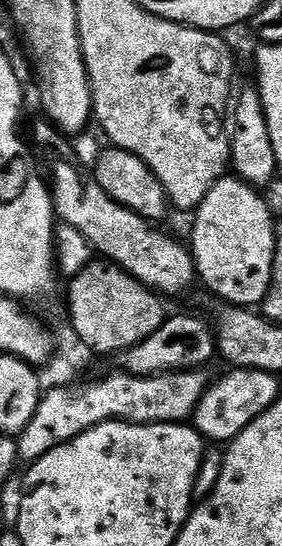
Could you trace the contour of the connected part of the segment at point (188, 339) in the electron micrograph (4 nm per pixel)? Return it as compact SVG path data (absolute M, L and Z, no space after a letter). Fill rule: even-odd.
M175 314L172 318L170 315L161 324L161 328L157 328L157 332L153 332L153 336L141 340L141 344L118 355L117 362L123 365L120 367L125 368L126 373L137 376L153 376L154 374L170 374L176 370L197 370L206 367L208 365L206 362L211 357L215 358L216 354L216 331L205 319L198 318L195 314Z

